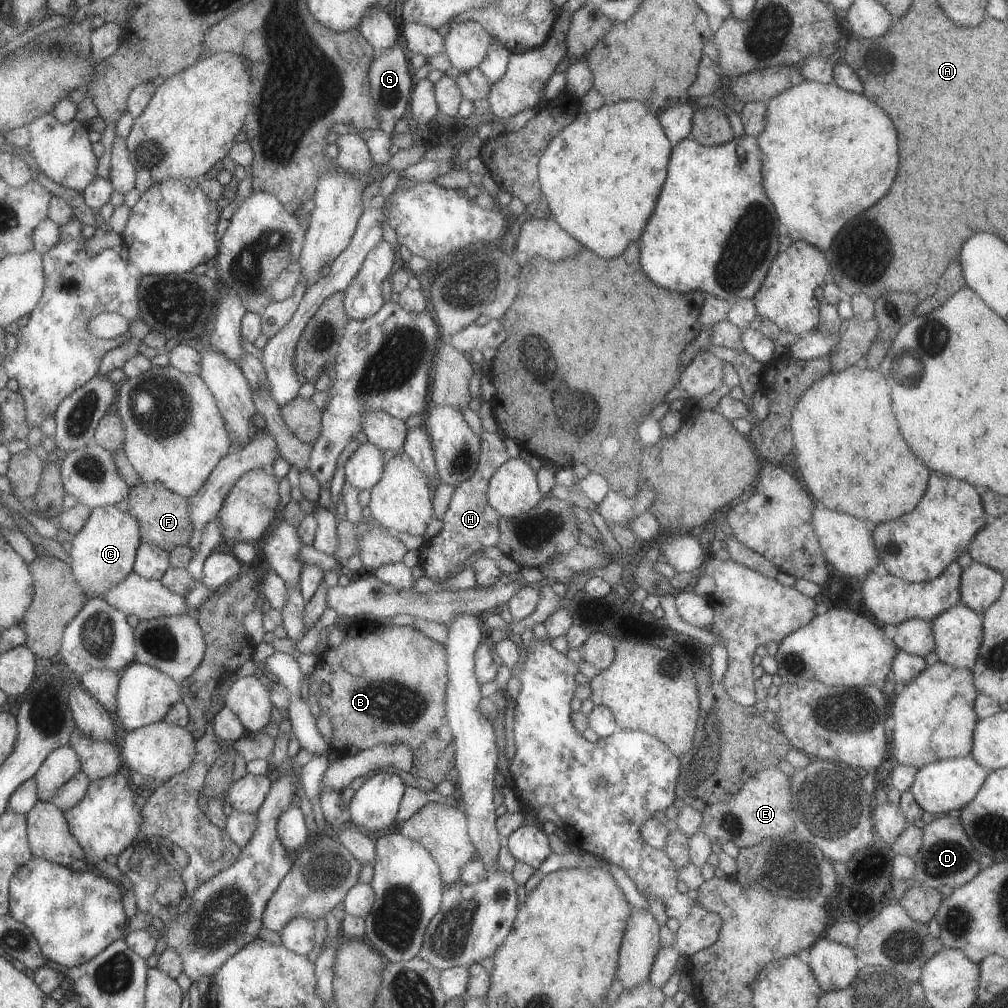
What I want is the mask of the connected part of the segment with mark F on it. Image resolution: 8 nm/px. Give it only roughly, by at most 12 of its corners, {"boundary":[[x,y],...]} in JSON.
{"boundary":[[159,482],[129,487],[140,544],[168,552],[195,530],[188,498]]}

